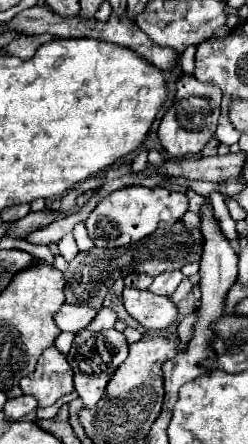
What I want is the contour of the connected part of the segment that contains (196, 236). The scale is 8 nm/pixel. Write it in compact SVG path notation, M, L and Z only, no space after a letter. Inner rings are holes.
M176 221L174 225L162 227L148 235L146 239L140 239L138 243L132 243L128 247L118 249L90 249L86 253L78 253L76 259L70 261L66 277L66 303L74 305L90 305L90 307L102 307L102 297L106 297L108 289L118 277L126 277L128 273L148 273L152 277L164 273L182 269L186 263L200 261L202 255L204 237L198 227L186 227L182 221Z

